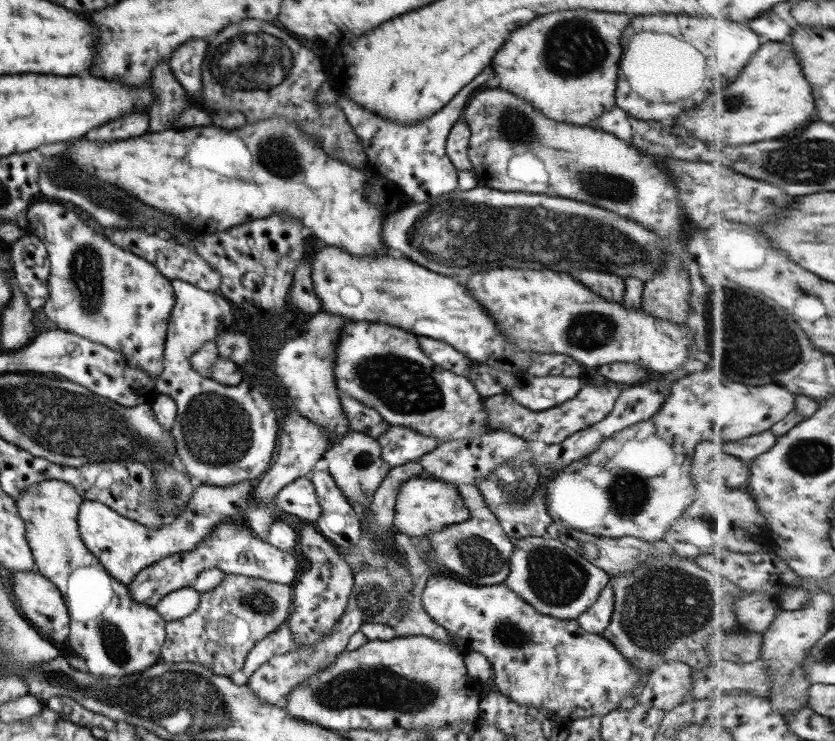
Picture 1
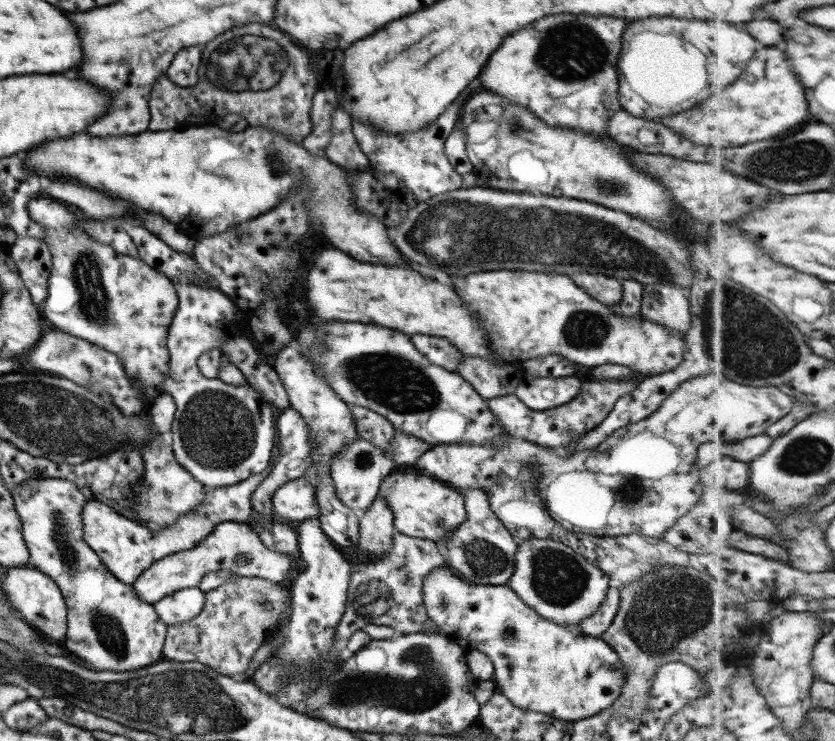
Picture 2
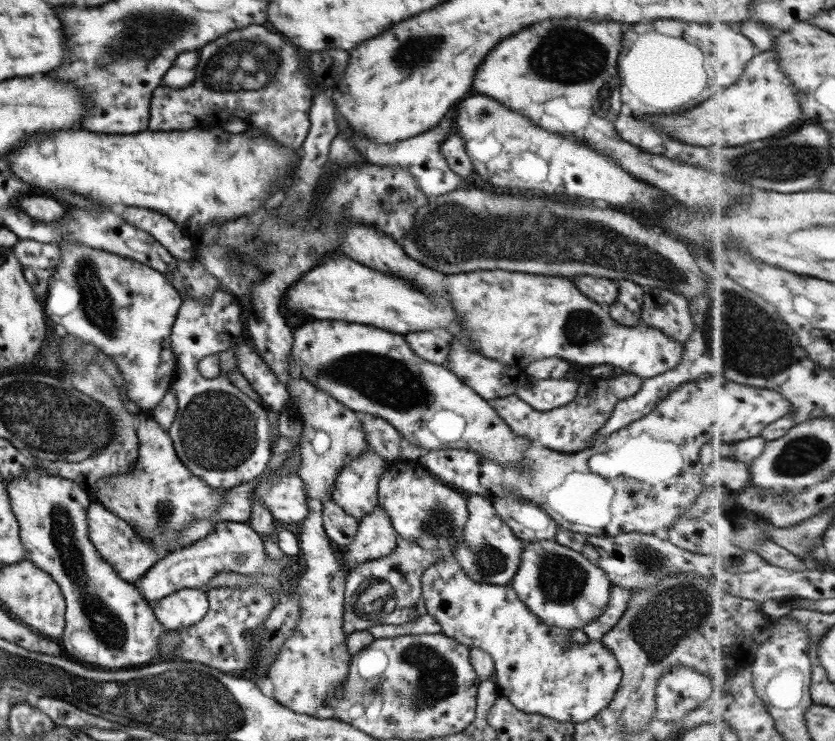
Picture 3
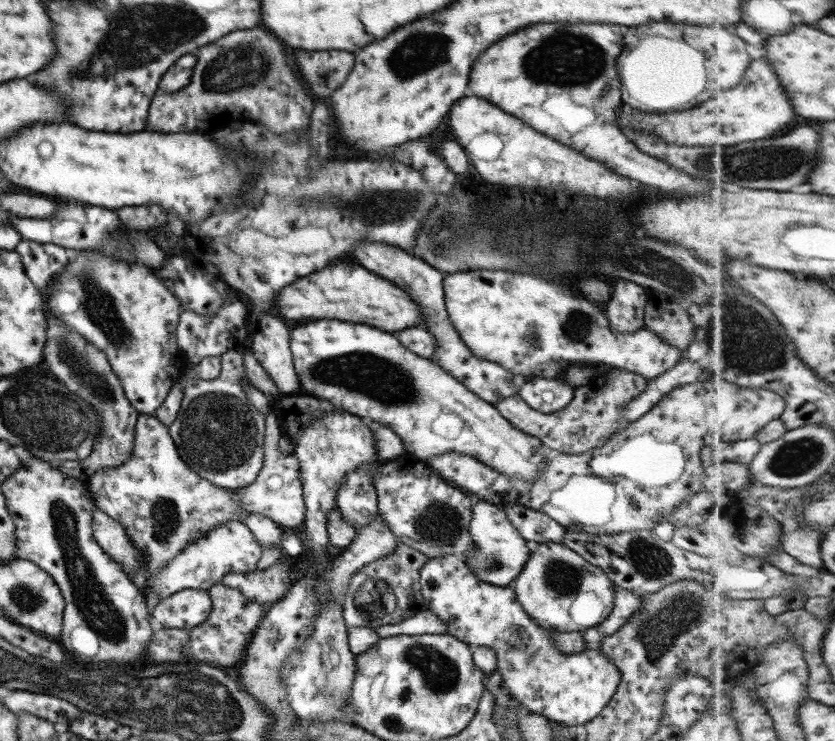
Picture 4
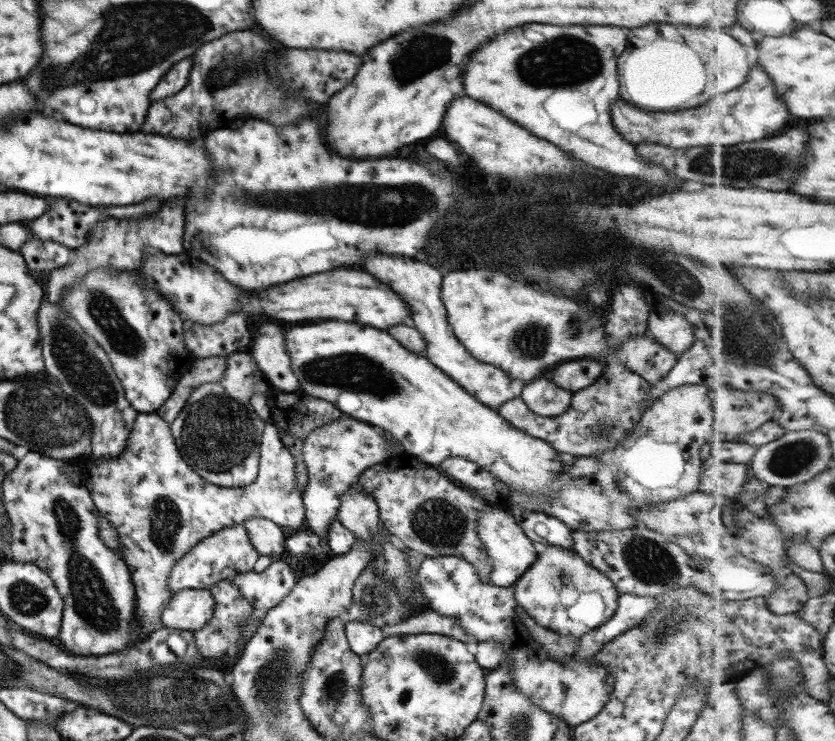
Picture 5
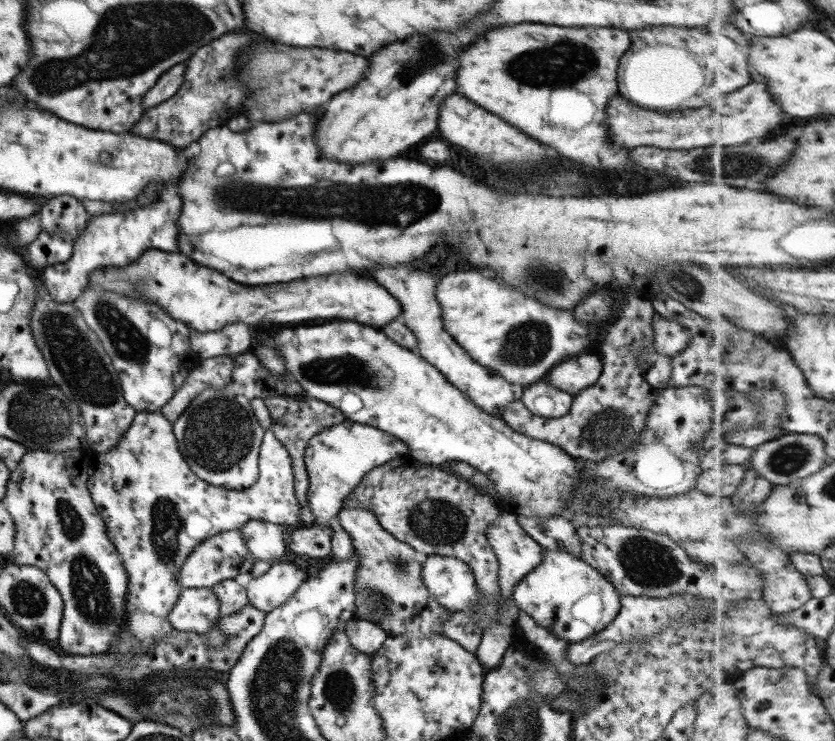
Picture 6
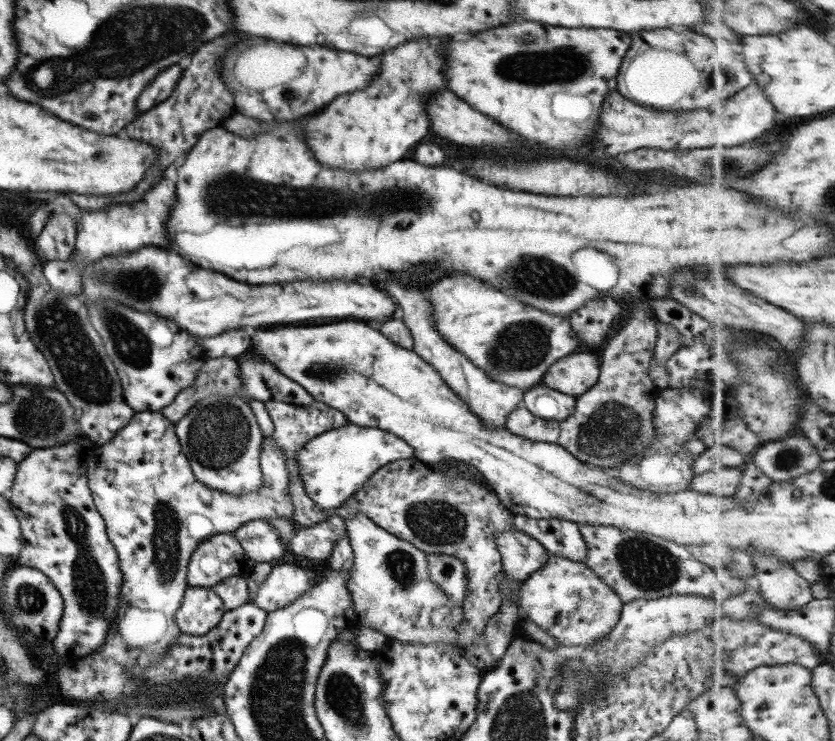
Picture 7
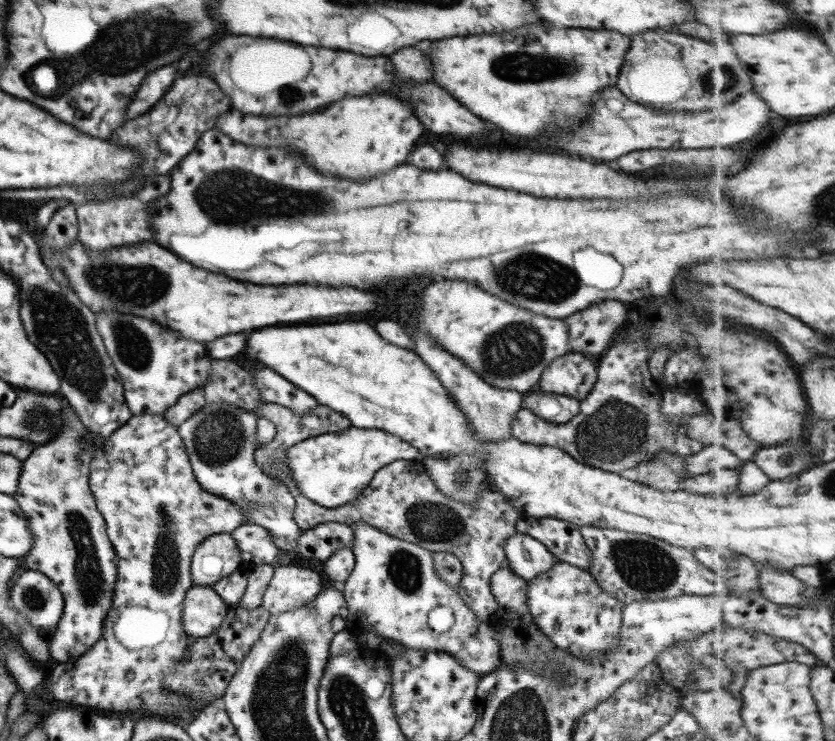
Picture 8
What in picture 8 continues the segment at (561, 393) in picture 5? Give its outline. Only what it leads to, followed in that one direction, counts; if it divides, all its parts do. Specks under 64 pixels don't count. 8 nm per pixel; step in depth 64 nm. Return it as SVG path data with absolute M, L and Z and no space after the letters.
M540 389L527 394L522 404L535 416L555 424L563 424L579 412L578 400Z

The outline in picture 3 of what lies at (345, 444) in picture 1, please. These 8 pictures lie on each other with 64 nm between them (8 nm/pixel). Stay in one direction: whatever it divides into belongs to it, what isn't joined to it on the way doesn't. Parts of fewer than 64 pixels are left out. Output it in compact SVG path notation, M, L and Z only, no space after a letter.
M368 446L336 474L332 501L357 521L376 507L378 478L391 461L377 456Z

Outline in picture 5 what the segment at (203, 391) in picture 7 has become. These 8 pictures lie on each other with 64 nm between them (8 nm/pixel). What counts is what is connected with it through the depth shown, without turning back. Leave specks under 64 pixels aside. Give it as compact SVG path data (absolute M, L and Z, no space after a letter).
M225 357L194 360L191 368L176 382L167 400L155 413L165 422L170 423L177 416L194 388L197 388L199 384L217 382L223 377L223 371L225 371Z

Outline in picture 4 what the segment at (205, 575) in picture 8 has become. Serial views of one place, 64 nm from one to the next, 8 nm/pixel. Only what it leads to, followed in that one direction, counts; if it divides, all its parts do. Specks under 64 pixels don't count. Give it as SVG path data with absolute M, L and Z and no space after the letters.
M231 520L218 524L204 533L204 536L188 544L173 557L173 560L151 575L152 580L145 594L155 594L161 600L170 594L189 588L206 591L229 573L255 572L261 550L254 534L241 521Z

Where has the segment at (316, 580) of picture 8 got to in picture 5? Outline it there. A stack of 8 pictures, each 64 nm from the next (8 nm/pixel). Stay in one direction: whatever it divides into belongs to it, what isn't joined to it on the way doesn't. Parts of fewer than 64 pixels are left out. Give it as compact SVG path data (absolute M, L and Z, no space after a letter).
M275 559L262 572L255 573L251 570L247 573L238 573L233 579L227 580L237 586L253 609L266 613L287 596L298 579L287 563Z

